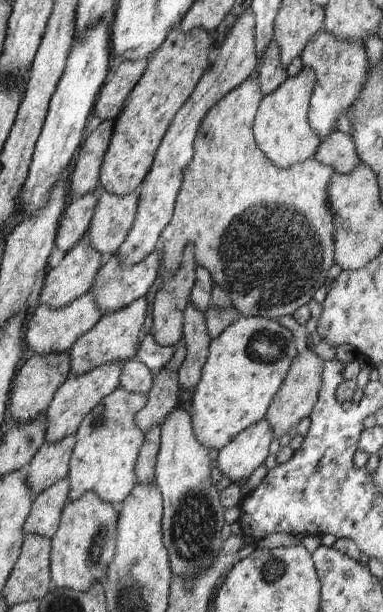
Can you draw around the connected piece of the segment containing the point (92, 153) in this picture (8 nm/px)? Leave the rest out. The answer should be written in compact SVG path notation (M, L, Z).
M102 120L100 125L87 136L84 145L76 155L74 172L70 175L70 189L79 198L92 193L99 183L102 158L109 146L115 120Z

